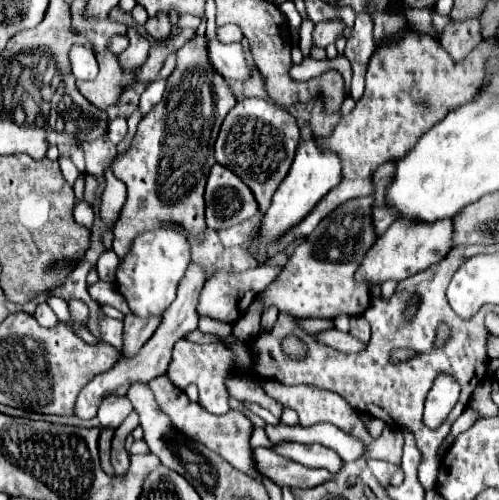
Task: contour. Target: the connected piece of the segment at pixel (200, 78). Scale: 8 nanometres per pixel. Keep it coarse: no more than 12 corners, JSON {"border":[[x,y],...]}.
{"border":[[178,50],[164,98],[112,172],[128,200],[112,250],[178,226],[204,240],[204,184],[236,104],[206,64]]}

